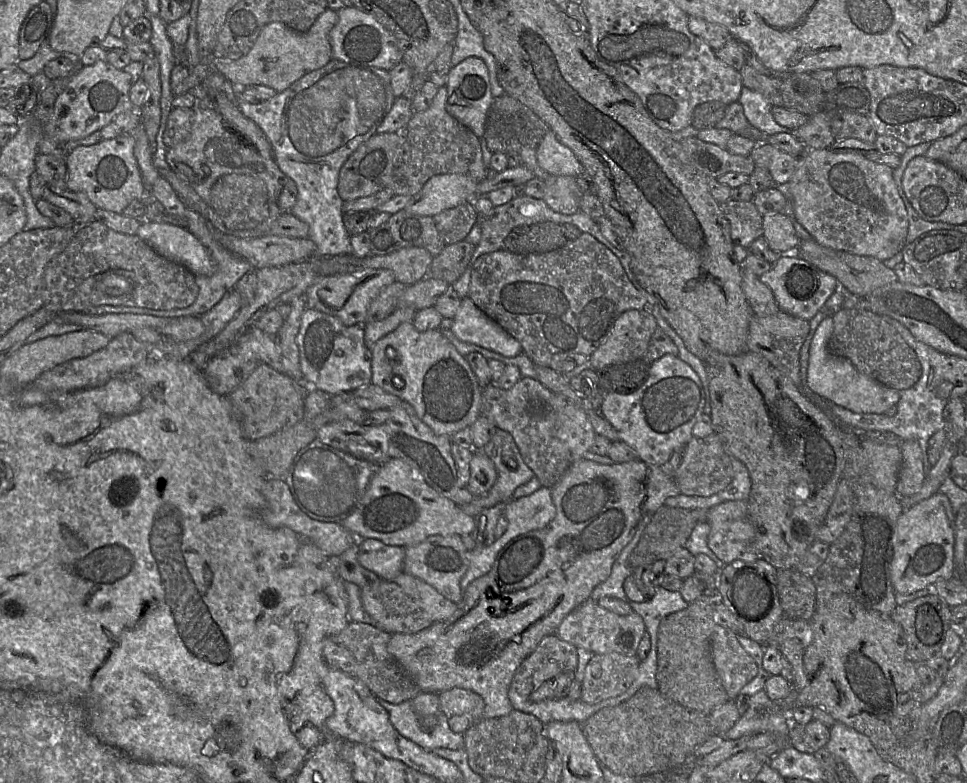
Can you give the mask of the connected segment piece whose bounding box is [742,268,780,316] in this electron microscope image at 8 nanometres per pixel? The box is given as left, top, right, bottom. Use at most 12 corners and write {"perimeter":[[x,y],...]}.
{"perimeter":[[742,268],[742,290],[754,315],[780,310],[769,287]]}

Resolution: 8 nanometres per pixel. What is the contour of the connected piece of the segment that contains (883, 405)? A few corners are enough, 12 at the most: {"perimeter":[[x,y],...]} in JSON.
{"perimeter":[[833,318],[817,327],[807,388],[852,412],[884,414],[900,391],[829,353]]}

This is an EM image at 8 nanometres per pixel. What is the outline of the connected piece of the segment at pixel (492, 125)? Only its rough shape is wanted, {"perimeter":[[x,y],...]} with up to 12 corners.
{"perimeter":[[507,94],[490,105],[484,139],[544,181],[537,148],[549,131]]}

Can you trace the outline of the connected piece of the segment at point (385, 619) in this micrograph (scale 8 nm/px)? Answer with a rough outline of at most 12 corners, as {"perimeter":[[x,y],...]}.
{"perimeter":[[406,572],[361,587],[377,627],[416,633],[458,604]]}

